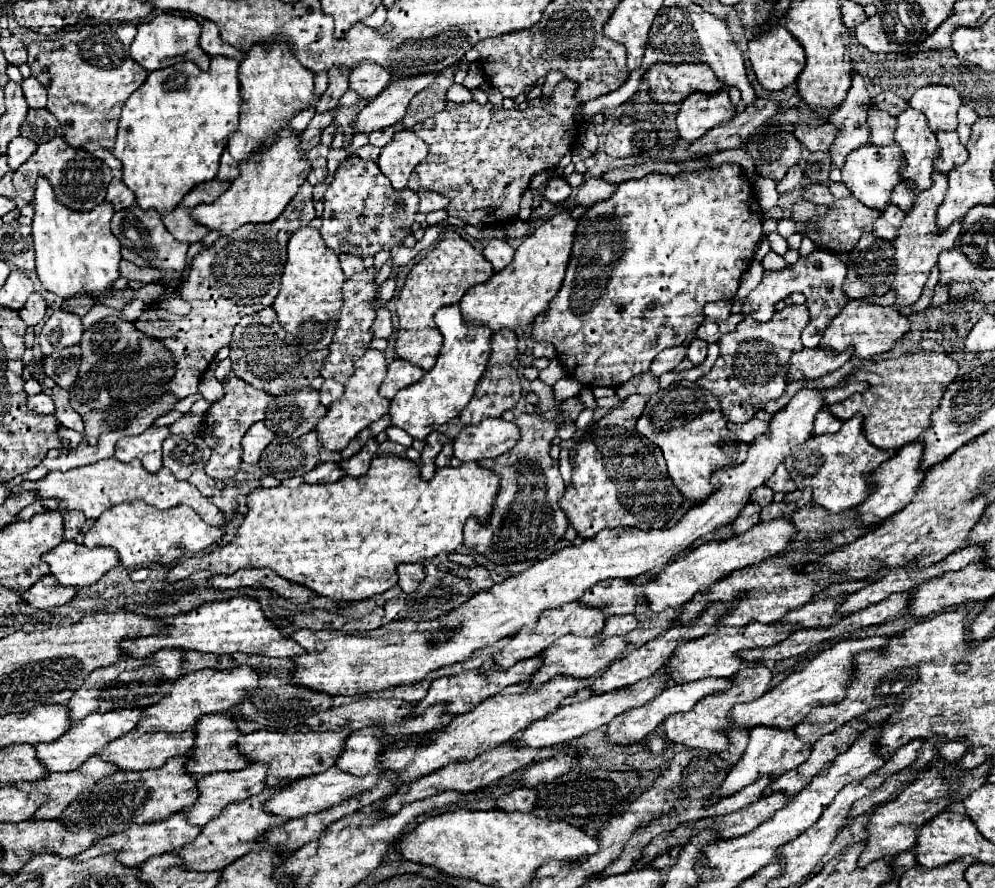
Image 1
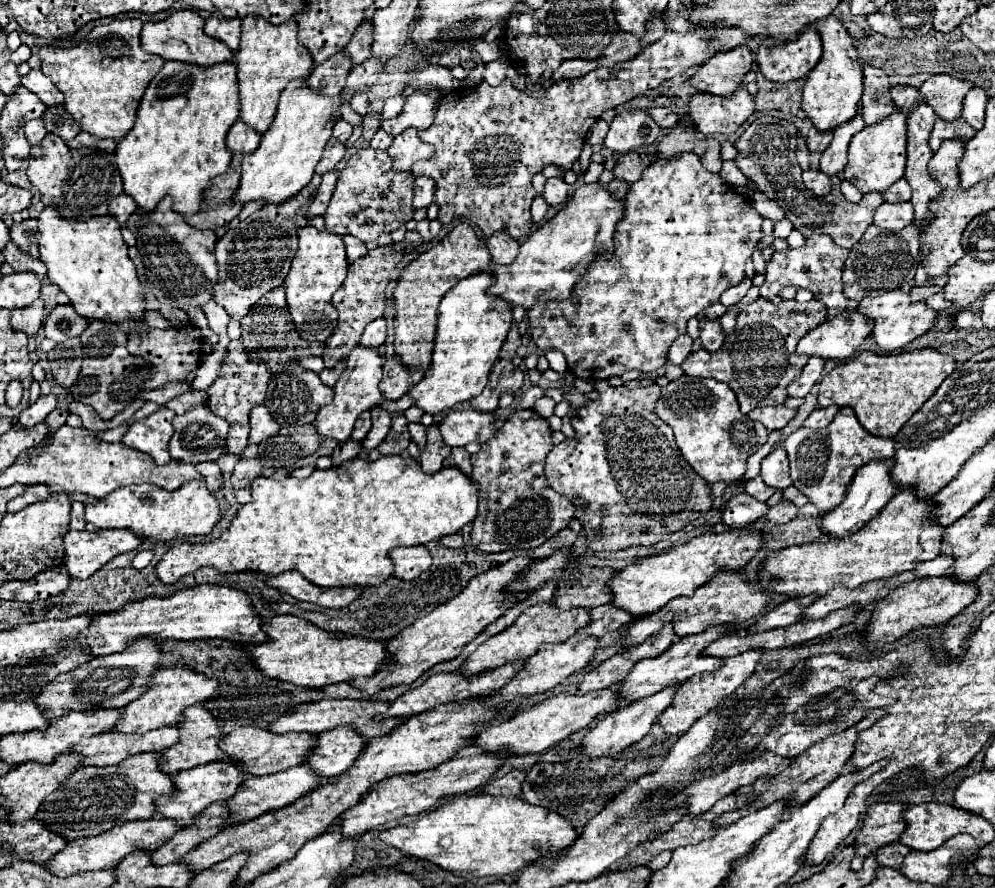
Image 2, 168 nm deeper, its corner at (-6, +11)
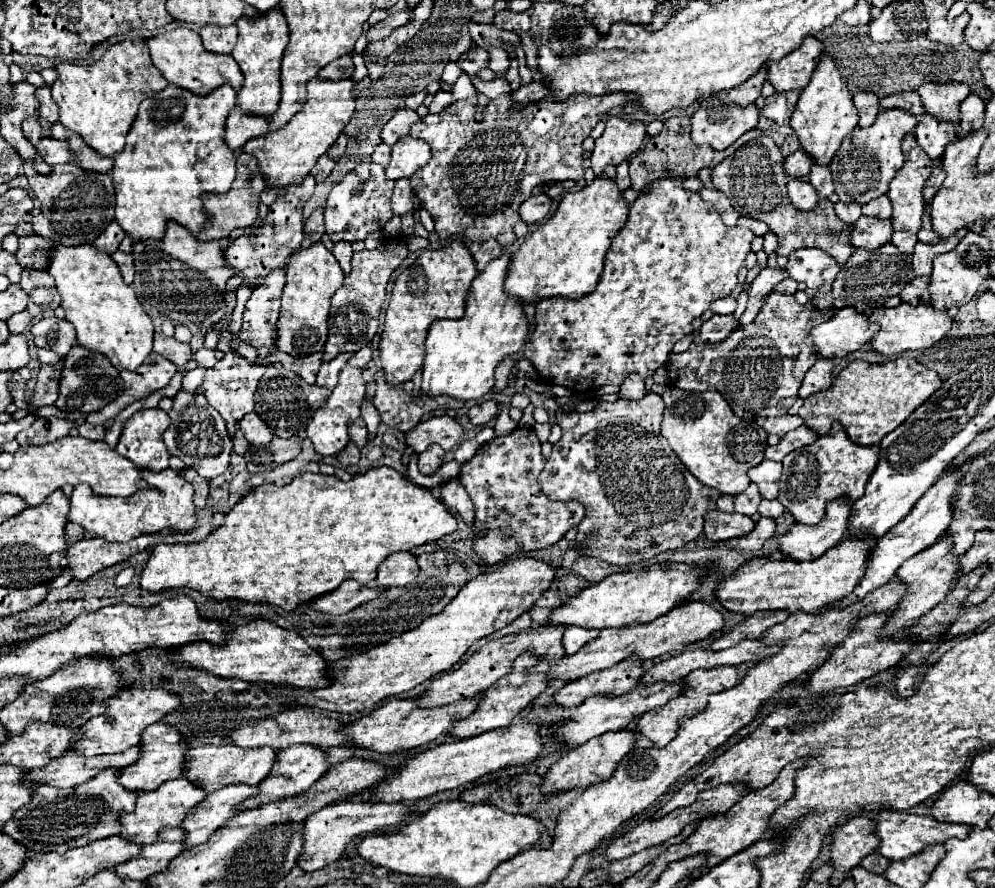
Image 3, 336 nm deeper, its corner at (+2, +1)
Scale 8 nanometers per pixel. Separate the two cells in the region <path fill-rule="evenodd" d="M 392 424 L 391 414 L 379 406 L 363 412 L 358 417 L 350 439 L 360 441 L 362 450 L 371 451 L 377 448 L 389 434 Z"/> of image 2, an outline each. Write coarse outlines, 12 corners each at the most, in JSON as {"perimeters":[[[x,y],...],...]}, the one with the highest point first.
{"perimeters":[[[379,406],[370,412],[372,426],[362,450],[377,448],[392,424],[391,414]],[[371,412],[358,417],[350,439],[363,442],[369,434]]]}

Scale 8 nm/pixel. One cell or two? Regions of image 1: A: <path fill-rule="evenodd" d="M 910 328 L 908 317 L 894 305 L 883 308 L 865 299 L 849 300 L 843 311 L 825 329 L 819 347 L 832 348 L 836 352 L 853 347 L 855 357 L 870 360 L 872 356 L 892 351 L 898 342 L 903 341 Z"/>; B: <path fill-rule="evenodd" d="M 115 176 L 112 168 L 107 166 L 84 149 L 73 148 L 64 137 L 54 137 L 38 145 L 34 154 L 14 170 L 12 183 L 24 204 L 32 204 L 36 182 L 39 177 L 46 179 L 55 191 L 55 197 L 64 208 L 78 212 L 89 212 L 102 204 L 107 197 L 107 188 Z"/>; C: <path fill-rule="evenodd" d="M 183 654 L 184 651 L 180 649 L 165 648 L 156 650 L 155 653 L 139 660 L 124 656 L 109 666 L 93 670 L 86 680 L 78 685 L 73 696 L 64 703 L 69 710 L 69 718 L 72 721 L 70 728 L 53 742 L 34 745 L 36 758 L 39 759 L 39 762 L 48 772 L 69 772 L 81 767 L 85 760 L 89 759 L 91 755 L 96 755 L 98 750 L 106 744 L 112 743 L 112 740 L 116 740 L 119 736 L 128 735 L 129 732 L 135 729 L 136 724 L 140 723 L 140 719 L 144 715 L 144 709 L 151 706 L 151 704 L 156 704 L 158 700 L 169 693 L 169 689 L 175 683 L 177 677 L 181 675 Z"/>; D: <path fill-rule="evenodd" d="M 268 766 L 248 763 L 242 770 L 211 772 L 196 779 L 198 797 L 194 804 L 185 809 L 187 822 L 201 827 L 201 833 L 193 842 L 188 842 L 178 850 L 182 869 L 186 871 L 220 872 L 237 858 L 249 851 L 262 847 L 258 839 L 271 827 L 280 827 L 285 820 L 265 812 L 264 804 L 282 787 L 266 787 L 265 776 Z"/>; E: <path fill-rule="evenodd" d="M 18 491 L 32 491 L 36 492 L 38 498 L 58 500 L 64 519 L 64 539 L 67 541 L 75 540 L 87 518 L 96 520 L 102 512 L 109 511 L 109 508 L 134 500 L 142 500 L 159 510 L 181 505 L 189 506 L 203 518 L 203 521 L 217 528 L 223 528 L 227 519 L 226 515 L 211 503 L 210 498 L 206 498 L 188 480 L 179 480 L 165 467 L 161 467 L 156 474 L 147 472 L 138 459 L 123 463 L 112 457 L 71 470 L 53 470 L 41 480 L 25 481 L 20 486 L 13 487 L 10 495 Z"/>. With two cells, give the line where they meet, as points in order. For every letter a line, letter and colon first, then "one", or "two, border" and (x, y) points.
A: one
B: one
C: two, border (143, 709), (141, 707), (114, 708), (103, 712), (93, 712), (83, 719), (72, 721)
D: two, border (266, 787), (247, 799), (229, 803), (218, 815), (201, 827)
E: two, border (62, 511), (74, 509), (87, 517)

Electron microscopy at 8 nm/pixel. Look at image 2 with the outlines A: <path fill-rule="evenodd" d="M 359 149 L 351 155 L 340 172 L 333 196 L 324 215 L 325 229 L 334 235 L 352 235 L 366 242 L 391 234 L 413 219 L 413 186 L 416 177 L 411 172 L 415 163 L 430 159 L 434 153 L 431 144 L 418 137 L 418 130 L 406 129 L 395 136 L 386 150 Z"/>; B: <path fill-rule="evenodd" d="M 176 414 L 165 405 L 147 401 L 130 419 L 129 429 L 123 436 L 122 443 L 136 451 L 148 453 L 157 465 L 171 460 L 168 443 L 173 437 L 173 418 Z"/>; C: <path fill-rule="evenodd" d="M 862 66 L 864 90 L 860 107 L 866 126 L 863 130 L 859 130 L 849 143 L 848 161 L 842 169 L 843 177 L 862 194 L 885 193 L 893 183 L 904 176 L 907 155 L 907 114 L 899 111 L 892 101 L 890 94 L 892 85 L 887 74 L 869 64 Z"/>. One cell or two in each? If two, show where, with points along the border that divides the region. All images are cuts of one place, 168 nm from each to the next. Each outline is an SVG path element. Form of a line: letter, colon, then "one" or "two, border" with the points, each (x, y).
A: two, border (386, 150), (385, 152), (390, 157), (394, 170), (410, 171)
B: two, border (164, 408), (158, 409), (142, 419), (135, 420), (130, 426)
C: two, border (895, 107), (894, 111), (882, 120), (866, 126)

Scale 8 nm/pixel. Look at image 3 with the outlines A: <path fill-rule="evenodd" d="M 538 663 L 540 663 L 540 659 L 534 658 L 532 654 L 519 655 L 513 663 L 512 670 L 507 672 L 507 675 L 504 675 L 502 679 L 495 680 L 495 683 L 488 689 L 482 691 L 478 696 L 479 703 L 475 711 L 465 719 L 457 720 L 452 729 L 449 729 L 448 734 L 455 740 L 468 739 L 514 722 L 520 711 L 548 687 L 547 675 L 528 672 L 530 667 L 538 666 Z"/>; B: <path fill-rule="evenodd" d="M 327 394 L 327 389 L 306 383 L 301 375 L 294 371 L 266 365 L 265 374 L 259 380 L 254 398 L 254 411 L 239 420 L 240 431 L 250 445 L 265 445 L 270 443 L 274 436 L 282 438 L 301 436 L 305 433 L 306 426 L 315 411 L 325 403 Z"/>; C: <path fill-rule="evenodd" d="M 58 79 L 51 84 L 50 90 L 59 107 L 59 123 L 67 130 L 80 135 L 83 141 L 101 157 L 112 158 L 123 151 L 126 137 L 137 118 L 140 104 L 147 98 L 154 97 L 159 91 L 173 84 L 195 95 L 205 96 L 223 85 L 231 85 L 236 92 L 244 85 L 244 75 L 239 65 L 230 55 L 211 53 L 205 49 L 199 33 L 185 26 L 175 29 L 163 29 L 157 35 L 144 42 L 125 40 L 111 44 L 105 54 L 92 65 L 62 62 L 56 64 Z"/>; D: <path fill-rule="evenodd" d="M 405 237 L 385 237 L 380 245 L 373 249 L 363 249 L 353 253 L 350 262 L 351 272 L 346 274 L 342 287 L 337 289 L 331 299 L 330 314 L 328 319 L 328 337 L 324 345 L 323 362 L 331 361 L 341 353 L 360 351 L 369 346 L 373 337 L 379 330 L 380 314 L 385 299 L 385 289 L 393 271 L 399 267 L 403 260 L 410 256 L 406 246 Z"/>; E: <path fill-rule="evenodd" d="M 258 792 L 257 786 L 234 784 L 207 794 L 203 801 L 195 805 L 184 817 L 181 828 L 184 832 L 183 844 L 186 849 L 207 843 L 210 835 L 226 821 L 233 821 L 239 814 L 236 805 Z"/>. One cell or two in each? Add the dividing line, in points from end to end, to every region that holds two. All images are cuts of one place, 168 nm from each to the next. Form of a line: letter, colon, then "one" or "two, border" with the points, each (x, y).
A: one
B: two, border (254, 411), (265, 423), (274, 435)
C: two, border (144, 42), (143, 45), (148, 50), (152, 64), (170, 83)
D: one
E: one

